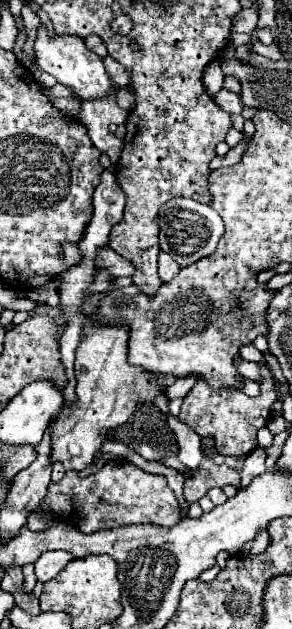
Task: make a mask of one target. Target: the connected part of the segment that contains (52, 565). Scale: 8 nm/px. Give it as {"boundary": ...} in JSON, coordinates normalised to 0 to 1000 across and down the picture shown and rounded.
{"boundary":[[[168,876],[140,882],[120,895],[120,914],[140,927],[161,927],[202,914],[202,908],[243,892],[250,886],[223,876]]]}

